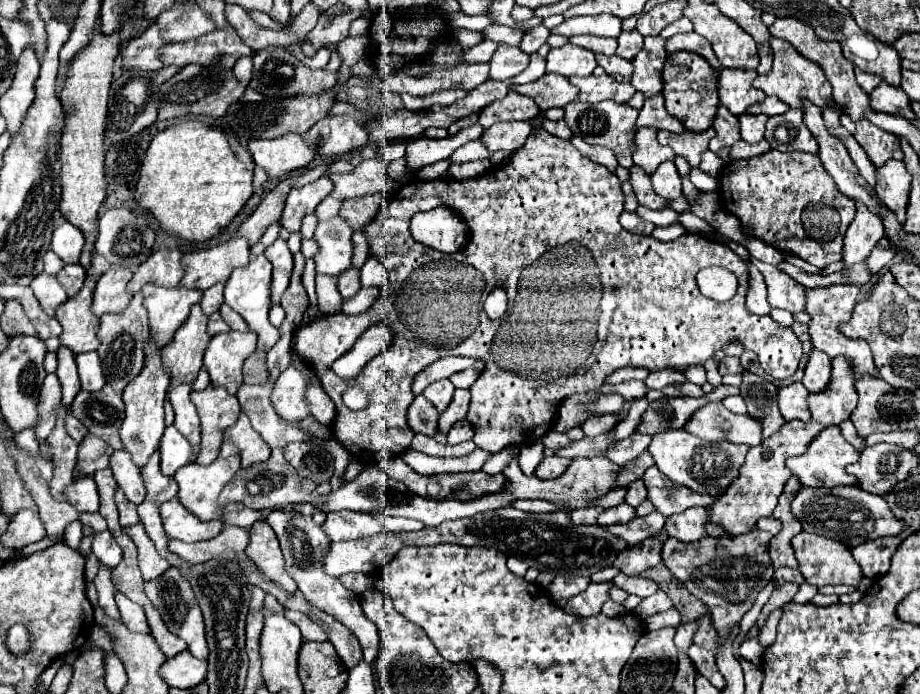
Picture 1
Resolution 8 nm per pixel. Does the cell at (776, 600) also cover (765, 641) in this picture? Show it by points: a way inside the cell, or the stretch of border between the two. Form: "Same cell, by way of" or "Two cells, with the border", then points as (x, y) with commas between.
Two cells, with the border (761, 630), (767, 623), (770, 613), (772, 613), (772, 611), (775, 611), (776, 609), (783, 608)

